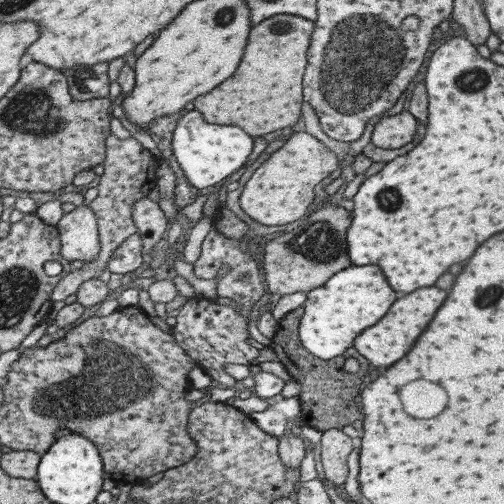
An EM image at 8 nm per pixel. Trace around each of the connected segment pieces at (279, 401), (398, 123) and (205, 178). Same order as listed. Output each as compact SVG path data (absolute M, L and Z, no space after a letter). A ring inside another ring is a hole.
M297 397L277 398L270 401L264 412L253 412L248 414L260 429L271 434L276 440L286 432L292 431L291 420L300 414L300 401Z
M402 111L396 115L382 118L373 127L371 143L384 150L402 148L408 144L418 128L416 118L410 112Z
M198 110L182 112L182 116L176 123L171 144L180 168L184 170L188 182L196 193L214 189L225 178L238 172L240 168L243 168L244 162L248 160L254 148L254 140L242 128L208 124L204 122Z

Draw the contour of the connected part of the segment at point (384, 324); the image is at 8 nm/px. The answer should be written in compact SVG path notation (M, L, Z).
M428 286L428 288L420 288L414 290L412 294L406 294L404 298L400 298L398 302L394 302L394 306L386 312L386 316L382 318L382 322L374 324L370 330L364 330L356 342L354 348L358 350L360 356L364 356L372 366L390 366L394 362L398 362L418 340L418 336L426 330L426 326L430 324L430 320L434 318L434 314L438 312L438 308L442 306L442 302L446 300L446 290L440 290L436 286Z

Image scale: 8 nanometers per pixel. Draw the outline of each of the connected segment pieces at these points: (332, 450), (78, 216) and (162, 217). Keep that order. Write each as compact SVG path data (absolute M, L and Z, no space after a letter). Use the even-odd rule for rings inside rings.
M331 428L322 432L319 449L326 480L334 486L343 486L348 476L346 459L352 452L352 438L342 430Z
M87 205L77 206L58 222L61 256L68 262L94 262L100 254L97 218Z
M146 196L133 204L132 220L137 233L142 237L142 254L145 256L163 238L168 229L168 219L157 201Z

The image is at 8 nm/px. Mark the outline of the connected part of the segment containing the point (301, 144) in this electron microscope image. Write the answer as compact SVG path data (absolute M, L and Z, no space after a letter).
M306 132L294 134L244 184L239 197L242 210L264 226L286 226L300 220L314 202L314 188L339 166L336 154Z

